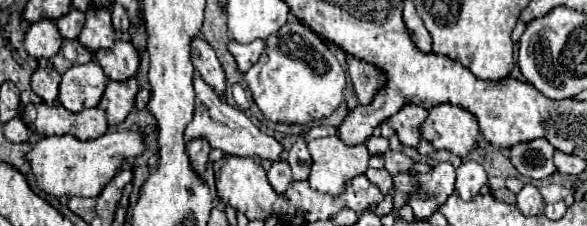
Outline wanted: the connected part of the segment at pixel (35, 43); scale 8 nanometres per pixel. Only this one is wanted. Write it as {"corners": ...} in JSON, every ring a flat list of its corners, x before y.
{"corners":[[42,19,34,25,30,25,24,47,26,47,28,55,34,59,54,57,62,47,62,37,56,29,56,23,50,19]]}

